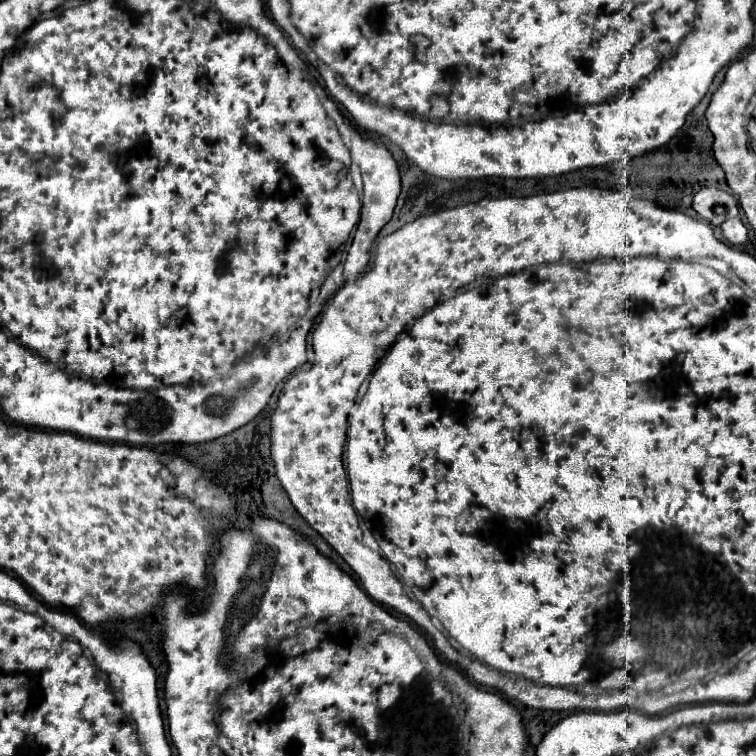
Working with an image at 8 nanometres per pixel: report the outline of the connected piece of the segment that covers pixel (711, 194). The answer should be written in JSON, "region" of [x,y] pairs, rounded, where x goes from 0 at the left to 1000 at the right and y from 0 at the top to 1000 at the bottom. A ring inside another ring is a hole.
{"region":[[[929,249],[918,257],[915,275],[942,299],[952,299],[958,291],[976,286],[976,267],[958,251]]]}

